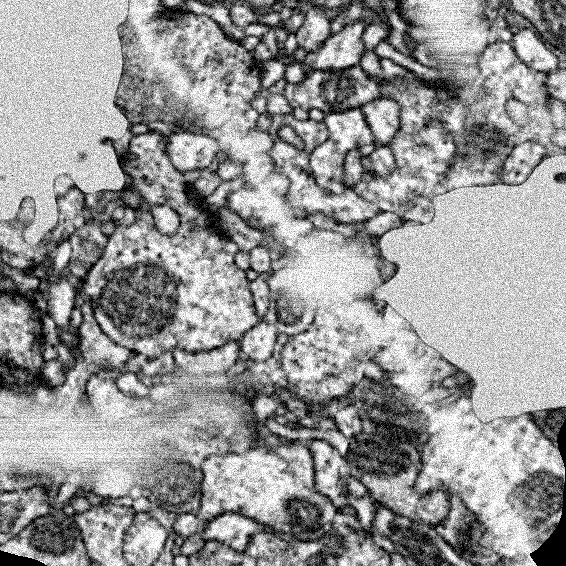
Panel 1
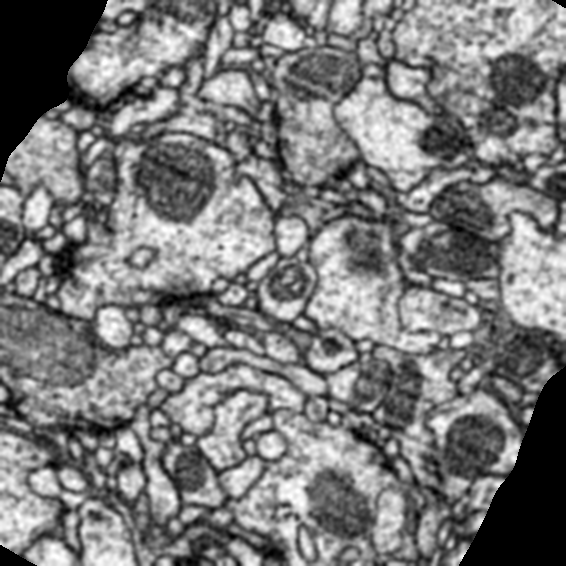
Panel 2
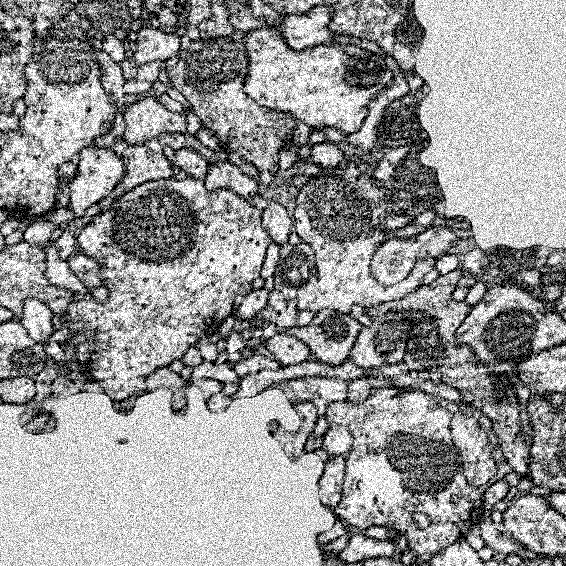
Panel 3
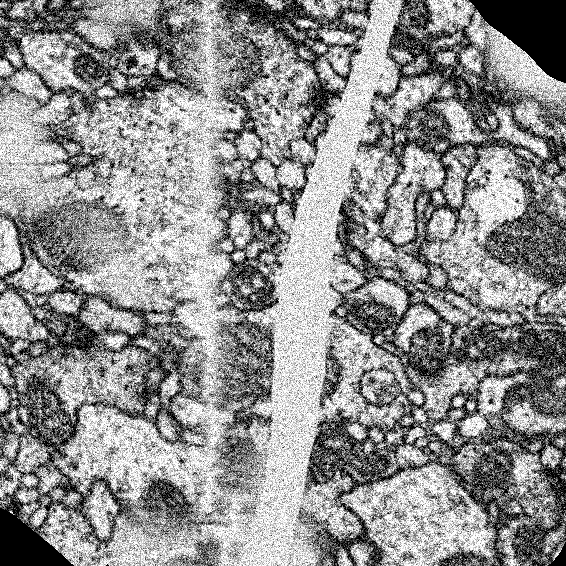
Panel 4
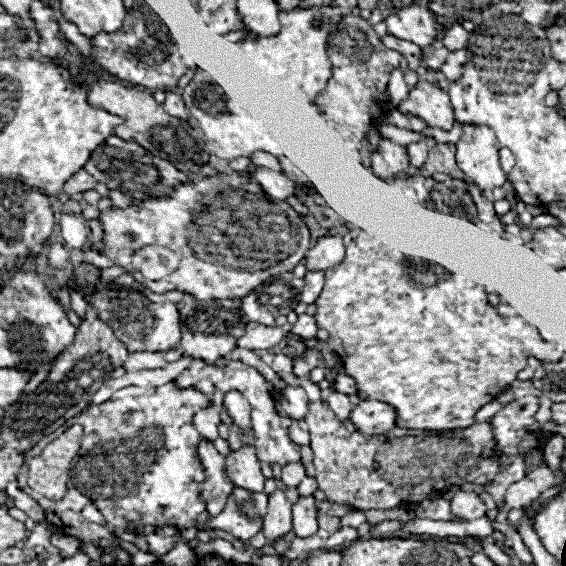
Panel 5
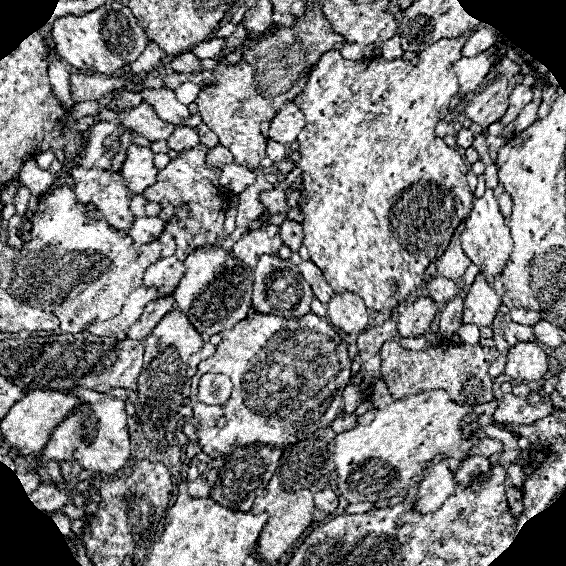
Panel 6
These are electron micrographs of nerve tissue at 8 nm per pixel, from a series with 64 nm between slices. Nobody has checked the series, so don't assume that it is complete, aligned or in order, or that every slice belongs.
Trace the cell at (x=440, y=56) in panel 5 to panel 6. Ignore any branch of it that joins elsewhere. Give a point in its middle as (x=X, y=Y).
(x=514, y=332)

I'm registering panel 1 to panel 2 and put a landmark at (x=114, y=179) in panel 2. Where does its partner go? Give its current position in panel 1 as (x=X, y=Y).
(x=92, y=260)

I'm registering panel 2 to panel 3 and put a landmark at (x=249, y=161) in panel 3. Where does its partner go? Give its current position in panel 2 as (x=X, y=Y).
(x=294, y=166)

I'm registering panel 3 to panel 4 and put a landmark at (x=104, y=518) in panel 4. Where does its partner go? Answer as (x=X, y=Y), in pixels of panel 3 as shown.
(x=319, y=17)

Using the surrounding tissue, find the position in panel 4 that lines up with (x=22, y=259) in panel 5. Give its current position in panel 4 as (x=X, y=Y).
(x=502, y=441)

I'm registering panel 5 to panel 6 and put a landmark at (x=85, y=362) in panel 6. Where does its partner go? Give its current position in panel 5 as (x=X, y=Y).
(x=72, y=382)

